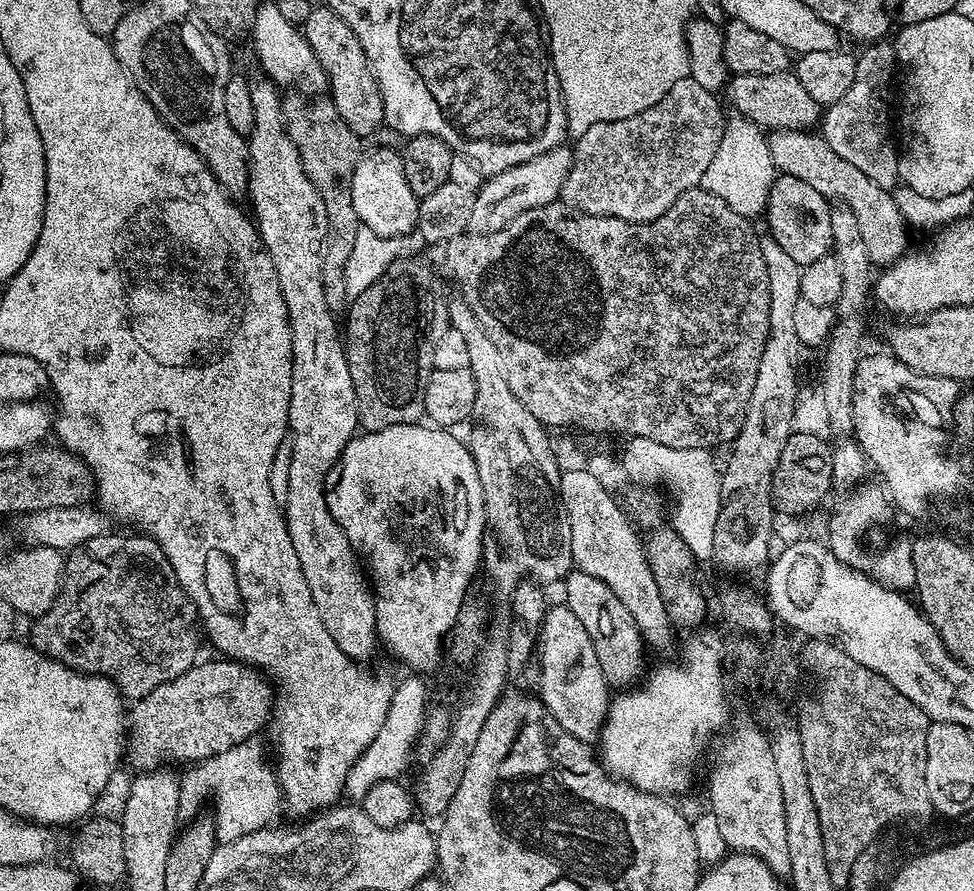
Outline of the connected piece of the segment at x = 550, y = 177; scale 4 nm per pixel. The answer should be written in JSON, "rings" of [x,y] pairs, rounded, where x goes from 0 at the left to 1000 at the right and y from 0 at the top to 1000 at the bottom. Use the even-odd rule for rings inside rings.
{"rings":[[[576,164],[561,168],[561,173],[552,173],[552,177],[544,177],[544,182],[536,182],[536,186],[524,186],[524,191],[515,191],[515,195],[500,199],[488,214],[487,237],[483,240],[480,260],[486,265],[507,263],[515,258],[515,254],[528,249],[532,240],[540,240],[540,236],[548,236],[576,223],[575,214],[586,185],[587,166]]]}

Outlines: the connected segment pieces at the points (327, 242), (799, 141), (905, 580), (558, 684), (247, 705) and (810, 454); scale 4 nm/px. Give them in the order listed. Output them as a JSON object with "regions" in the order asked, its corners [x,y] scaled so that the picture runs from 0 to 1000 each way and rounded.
{"regions":[[[[340,111],[317,112],[320,112],[317,117],[291,118],[292,141],[298,159],[302,159],[306,168],[306,177],[310,177],[310,191],[314,191],[314,200],[322,204],[322,213],[326,213],[326,222],[331,222],[331,231],[335,231],[337,262],[333,264],[331,312],[335,343],[342,352],[349,352],[354,349],[359,337],[352,309],[362,279],[364,263],[371,254],[368,240],[363,238],[360,201],[363,200],[363,189],[372,174],[372,165],[370,166],[372,157],[363,150],[363,146],[359,146],[359,141],[355,141],[355,137],[351,137]]],[[[798,144],[787,149],[791,164],[791,177],[795,182],[798,194],[815,200],[823,200],[840,218],[844,218],[852,227],[864,227],[881,245],[881,258],[885,258],[885,272],[889,272],[889,285],[896,297],[911,299],[923,292],[933,282],[933,253],[928,250],[926,240],[920,230],[919,219],[913,212],[903,211],[901,204],[893,204],[881,186],[869,182],[856,173],[848,164],[834,166],[834,152],[830,146],[803,146]]],[[[887,545],[867,556],[861,561],[850,584],[848,609],[853,621],[866,634],[887,643],[902,655],[911,658],[911,660],[932,664],[939,659],[941,651],[936,609],[932,604],[918,606],[901,617],[883,615],[883,604],[889,595],[910,585],[914,572],[916,574],[911,556],[901,545],[900,548]]],[[[582,680],[564,681],[555,700],[549,735],[554,741],[552,760],[555,770],[552,780],[563,793],[564,800],[570,800],[586,823],[592,826],[613,829],[616,816],[624,804],[626,770],[614,747],[614,734],[606,721],[606,712],[598,704],[598,698],[589,694]]],[[[221,738],[222,741],[214,741],[202,743],[197,746],[195,752],[191,752],[191,756],[183,756],[183,761],[179,761],[175,765],[170,765],[166,770],[162,770],[162,774],[154,774],[154,779],[150,779],[146,785],[139,787],[130,796],[129,799],[129,848],[131,853],[140,861],[140,864],[160,864],[165,860],[172,860],[176,853],[197,853],[193,855],[204,855],[224,847],[230,842],[235,842],[238,837],[244,837],[245,834],[260,829],[264,825],[263,820],[270,818],[279,802],[279,792],[281,789],[281,772],[273,762],[270,754],[260,752],[254,745],[245,745],[242,741],[233,738]]],[[[814,484],[813,489],[803,501],[797,531],[793,534],[793,565],[798,576],[821,579],[840,569],[856,548],[854,536],[854,503],[842,489],[834,485]]]]}

